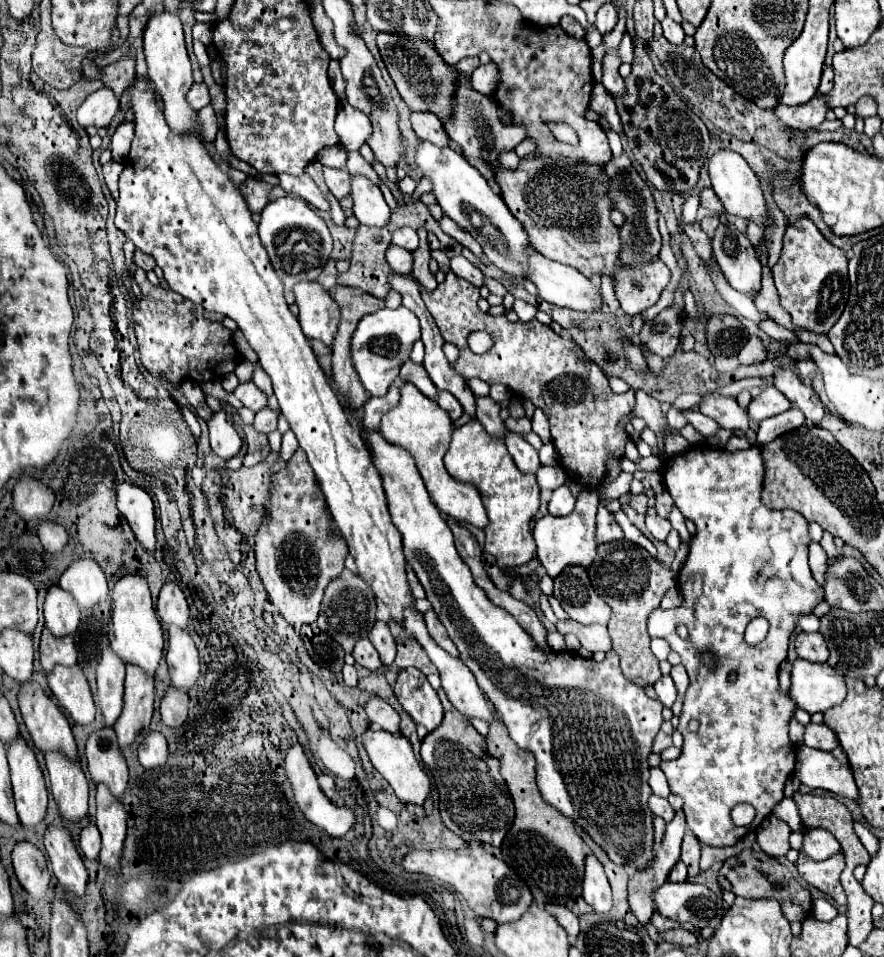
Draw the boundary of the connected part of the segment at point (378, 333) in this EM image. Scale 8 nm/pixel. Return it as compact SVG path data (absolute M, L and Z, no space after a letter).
M399 306L395 310L383 308L375 314L367 314L361 318L361 322L357 324L357 330L353 334L351 356L353 356L355 370L365 386L365 390L371 396L385 396L387 394L391 382L399 376L399 368L409 358L413 342L419 338L421 338L419 320L405 306Z

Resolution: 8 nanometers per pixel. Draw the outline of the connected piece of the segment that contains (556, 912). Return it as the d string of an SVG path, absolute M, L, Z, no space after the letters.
M547 904L545 910L551 912L559 920L559 924L567 930L569 936L577 936L579 934L579 920L577 920L577 916L571 910L567 910L561 904Z

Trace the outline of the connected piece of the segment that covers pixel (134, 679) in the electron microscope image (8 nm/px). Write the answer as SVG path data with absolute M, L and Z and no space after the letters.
M127 664L123 712L115 722L121 748L131 744L141 730L149 728L153 716L153 678L143 668Z

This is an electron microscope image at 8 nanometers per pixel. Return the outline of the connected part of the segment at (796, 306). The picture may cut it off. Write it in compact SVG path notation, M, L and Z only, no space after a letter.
M799 218L797 222L787 226L783 238L783 252L773 268L773 278L781 304L791 314L797 328L825 334L839 320L847 304L849 278L845 252L827 242L825 236L817 230L817 226L807 218Z

